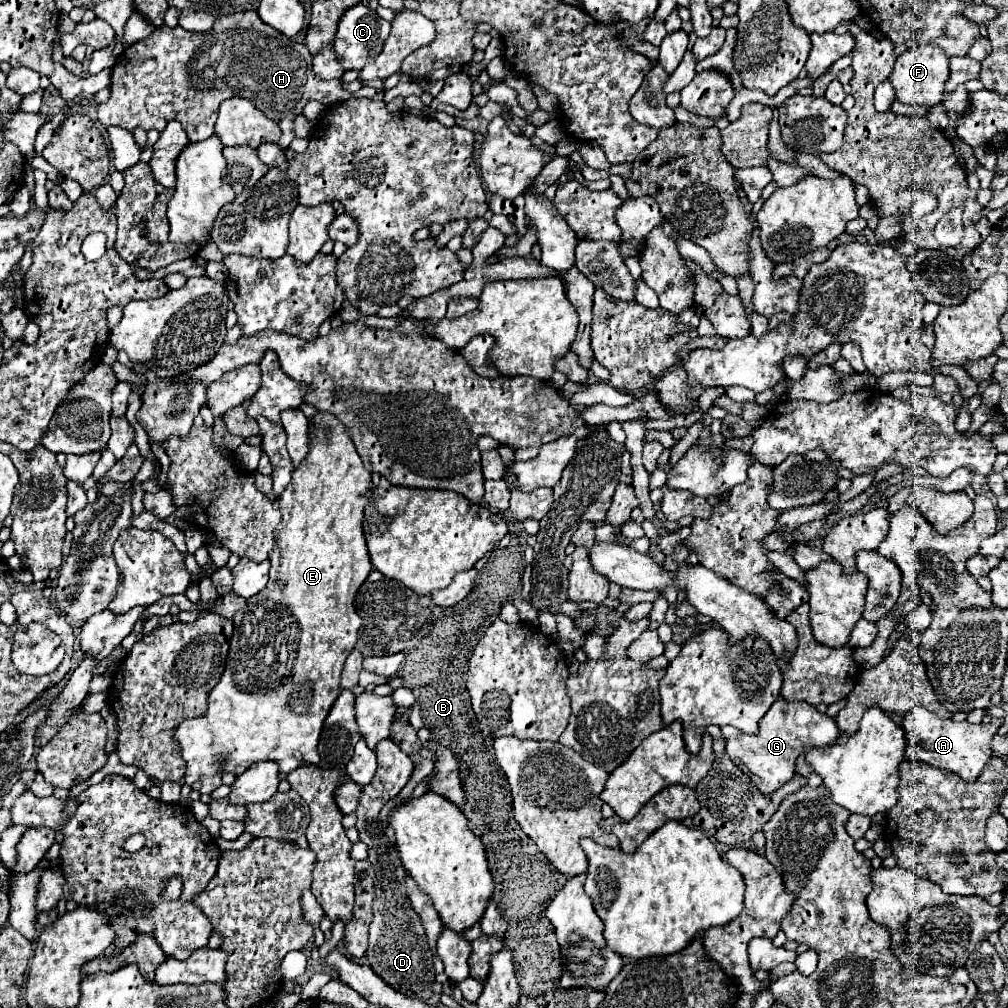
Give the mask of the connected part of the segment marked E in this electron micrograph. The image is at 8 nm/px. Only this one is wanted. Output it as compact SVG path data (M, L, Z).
M317 413L313 417L315 423L315 437L309 437L309 453L307 457L299 463L299 467L293 469L293 479L287 485L287 489L283 491L281 499L279 499L279 511L281 511L281 523L279 527L275 527L275 549L269 555L271 561L271 569L269 569L269 583L263 591L259 591L257 595L253 595L251 599L247 599L247 605L235 613L233 617L233 637L231 637L231 645L229 645L229 655L227 655L227 663L225 663L225 671L221 675L221 681L217 683L217 687L211 689L209 697L207 697L207 713L195 719L187 719L183 723L179 723L179 727L175 729L175 739L181 745L181 753L183 759L187 763L187 771L185 771L185 783L193 785L195 781L199 781L201 775L213 775L217 771L221 773L243 773L251 763L257 761L267 761L273 759L279 763L281 773L291 773L293 769L297 769L301 763L311 763L317 765L319 763L319 753L317 753L317 743L319 743L319 735L321 735L321 727L323 721L331 709L331 705L335 703L337 695L341 693L339 687L339 675L343 669L343 663L347 659L347 655L353 651L353 645L357 641L357 631L361 627L361 617L357 615L355 607L353 607L353 599L357 589L361 587L363 579L373 571L373 565L369 561L369 553L367 553L367 545L365 545L365 537L363 537L363 509L367 505L367 497L365 493L371 491L371 473L363 467L361 457L357 455L351 437L347 437L345 427L331 417L329 413Z

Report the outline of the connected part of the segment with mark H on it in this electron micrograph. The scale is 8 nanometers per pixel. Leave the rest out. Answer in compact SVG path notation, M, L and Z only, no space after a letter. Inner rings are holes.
M239 11L227 17L219 17L213 31L209 33L191 33L183 27L171 29L163 25L149 37L127 47L117 57L117 63L111 71L111 97L107 103L97 105L97 117L103 125L117 125L129 131L135 127L145 131L163 131L167 121L179 121L187 135L191 135L191 127L195 127L195 135L203 135L203 123L211 123L211 115L217 115L219 103L223 101L223 91L239 91L239 97L249 99L259 111L279 123L283 131L281 141L293 141L293 119L301 113L307 101L315 99L323 105L331 105L353 97L351 91L341 87L339 79L317 79L317 75L311 71L311 61L313 57L299 37L285 37L283 33L263 23L255 11Z

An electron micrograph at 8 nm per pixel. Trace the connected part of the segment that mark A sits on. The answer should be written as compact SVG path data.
M913 709L903 719L905 739L907 739L907 757L913 761L923 761L933 767L957 773L965 781L975 781L985 767L987 759L991 757L991 737L997 733L995 723L969 723L969 721L955 721L943 719L927 709Z

